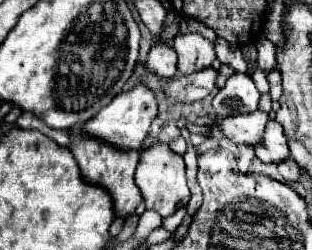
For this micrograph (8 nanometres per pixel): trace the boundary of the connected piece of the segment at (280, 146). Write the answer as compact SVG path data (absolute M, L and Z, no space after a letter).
M277 121L267 123L261 143L255 145L255 155L263 163L279 163L279 161L283 161L283 157L289 157L285 133Z

